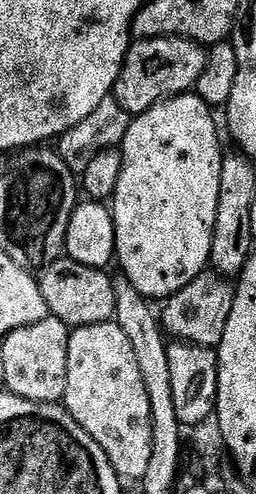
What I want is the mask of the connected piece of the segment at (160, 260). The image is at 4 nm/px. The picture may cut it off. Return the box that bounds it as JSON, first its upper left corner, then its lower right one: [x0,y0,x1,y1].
[110,93,226,301]

